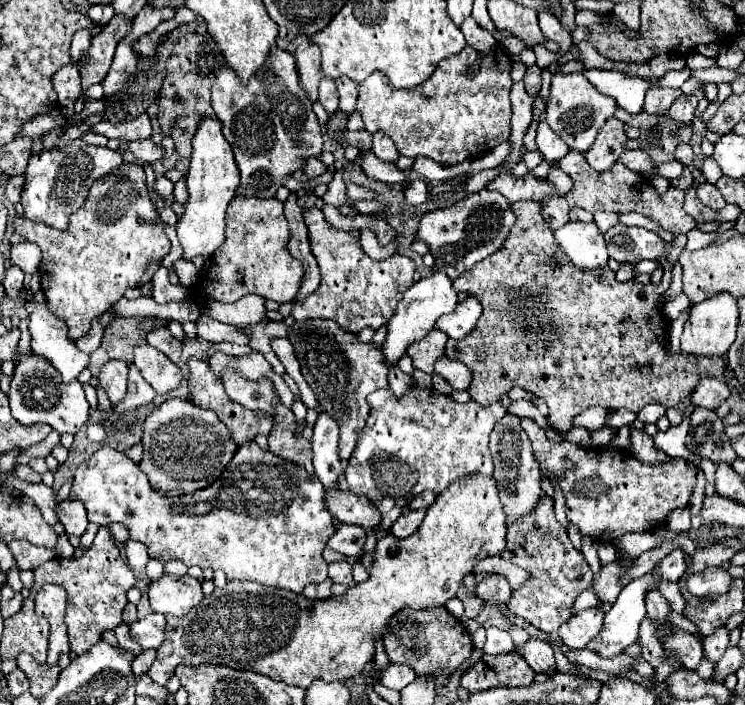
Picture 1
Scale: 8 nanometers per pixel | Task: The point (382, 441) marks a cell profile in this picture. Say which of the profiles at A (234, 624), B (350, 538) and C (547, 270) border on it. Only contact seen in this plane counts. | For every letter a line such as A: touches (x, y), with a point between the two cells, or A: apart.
A: touches (464, 478)
B: apart
C: touches (484, 405)

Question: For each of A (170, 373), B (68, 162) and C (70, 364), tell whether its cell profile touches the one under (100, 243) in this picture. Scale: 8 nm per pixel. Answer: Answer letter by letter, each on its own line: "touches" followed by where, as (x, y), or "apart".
A: apart
B: touches (78, 208)
C: touches (62, 321)

